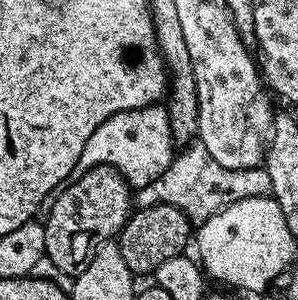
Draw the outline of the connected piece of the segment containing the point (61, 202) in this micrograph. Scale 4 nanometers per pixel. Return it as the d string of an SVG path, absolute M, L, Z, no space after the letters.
M98 166L84 172L76 183L65 188L56 199L51 210L44 217L44 248L62 276L77 276L90 262L91 256L100 244L117 239L122 233L122 225L130 219L132 213L132 187L111 166Z

